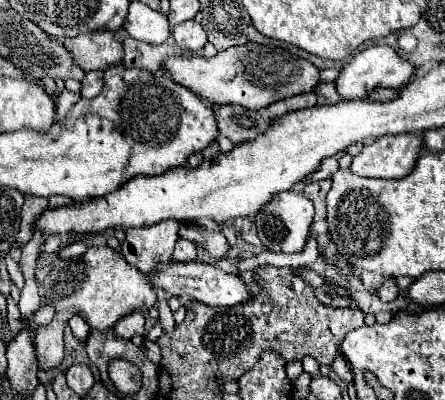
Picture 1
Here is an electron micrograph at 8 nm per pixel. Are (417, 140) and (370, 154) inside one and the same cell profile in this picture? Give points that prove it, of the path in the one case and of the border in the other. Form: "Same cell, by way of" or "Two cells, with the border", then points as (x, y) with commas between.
Same cell, by way of (404, 141), (390, 154)

